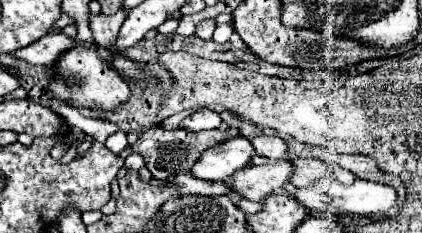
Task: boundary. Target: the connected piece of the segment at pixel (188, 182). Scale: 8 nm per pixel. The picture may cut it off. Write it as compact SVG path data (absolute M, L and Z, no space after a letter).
M177 174L173 180L181 188L183 196L185 194L227 194L227 196L231 196L231 186L227 182L199 180L191 174Z

